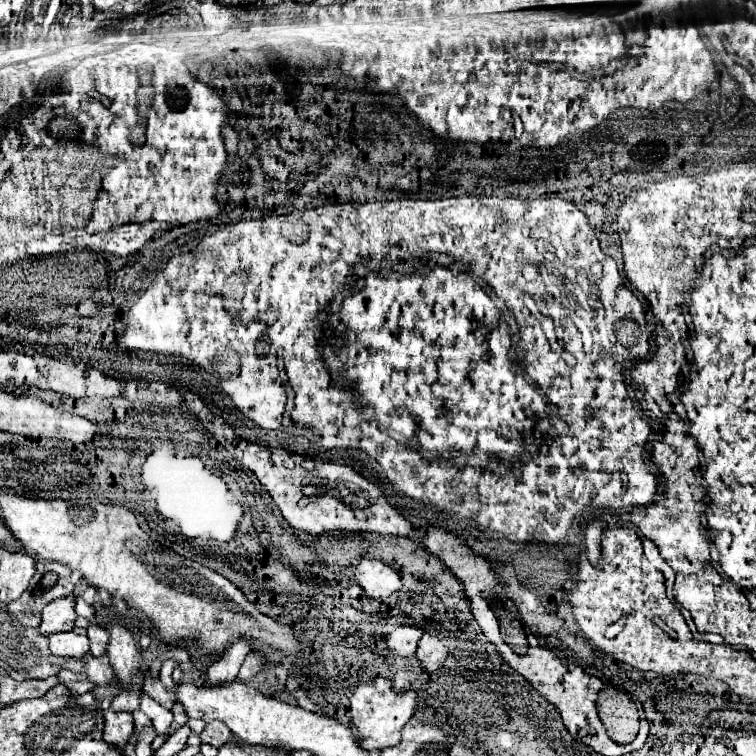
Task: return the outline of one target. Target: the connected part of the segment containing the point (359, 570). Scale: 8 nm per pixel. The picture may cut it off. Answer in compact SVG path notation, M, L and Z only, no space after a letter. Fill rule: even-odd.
M362 559L356 565L354 575L360 587L366 591L366 595L376 597L376 599L390 597L392 593L396 593L402 587L398 573L390 565L376 561L376 559Z

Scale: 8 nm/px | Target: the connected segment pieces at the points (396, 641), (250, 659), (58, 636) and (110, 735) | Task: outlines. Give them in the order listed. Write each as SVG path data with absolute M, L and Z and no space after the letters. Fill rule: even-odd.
M398 627L388 635L388 647L396 655L414 655L424 631L420 627Z
M250 651L250 655L244 659L242 667L240 667L240 675L238 679L240 681L248 681L250 677L254 677L256 673L260 673L264 669L264 663L266 663L266 657L258 651Z
M74 631L52 633L52 635L48 635L48 639L50 639L50 649L54 655L80 657L80 655L88 653L88 639Z
M108 709L104 713L106 725L104 725L104 741L116 749L122 749L130 737L134 735L134 717L128 711L114 711Z

